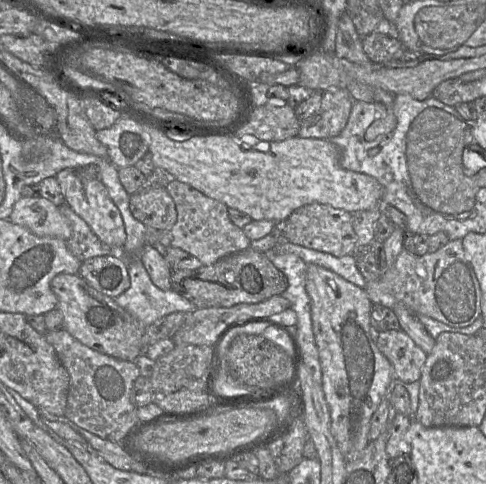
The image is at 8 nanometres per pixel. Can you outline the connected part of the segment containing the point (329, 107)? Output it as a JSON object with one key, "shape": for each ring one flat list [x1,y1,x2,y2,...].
{"shape":[[333,88,323,92,319,109,300,121,298,137,330,139,346,126,354,100,346,88]]}

